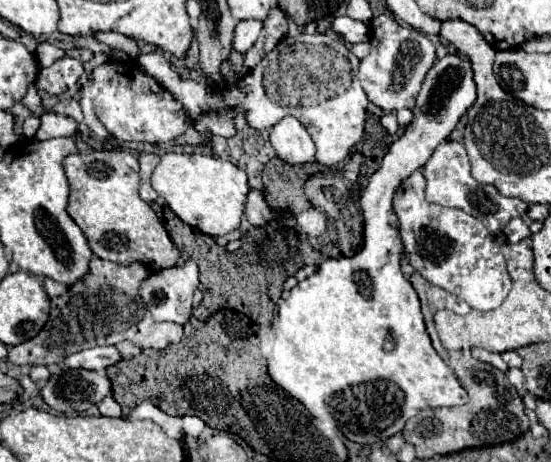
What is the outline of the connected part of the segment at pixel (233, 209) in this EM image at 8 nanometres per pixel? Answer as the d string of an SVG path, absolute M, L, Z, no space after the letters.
M165 154L151 176L151 186L165 198L167 206L191 228L209 236L225 236L239 228L245 196L249 192L247 174L219 156L205 154Z

